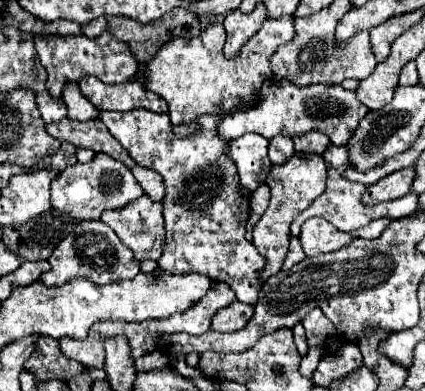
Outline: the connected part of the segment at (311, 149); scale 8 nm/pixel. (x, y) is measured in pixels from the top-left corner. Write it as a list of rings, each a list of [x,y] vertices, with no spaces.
[[[309,131],[301,137],[295,137],[293,141],[295,141],[295,153],[297,155],[311,155],[311,153],[323,155],[325,149],[331,145],[331,141],[319,131]]]

